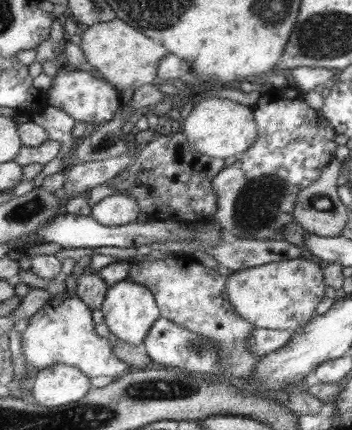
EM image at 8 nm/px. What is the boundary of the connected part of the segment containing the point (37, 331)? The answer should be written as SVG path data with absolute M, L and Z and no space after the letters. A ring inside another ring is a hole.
M65 289L59 295L51 296L48 302L29 318L29 324L21 338L21 351L27 370L42 370L54 365L66 365L78 367L78 370L85 372L90 378L121 377L130 367L113 353L113 347L108 339L98 335L94 326L91 308L81 298L78 298L74 290Z

